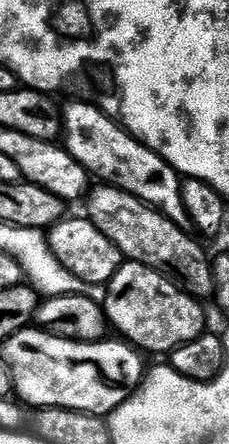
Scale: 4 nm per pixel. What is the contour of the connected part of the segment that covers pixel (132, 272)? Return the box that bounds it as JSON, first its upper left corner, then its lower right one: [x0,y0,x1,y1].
[103,261,205,355]

